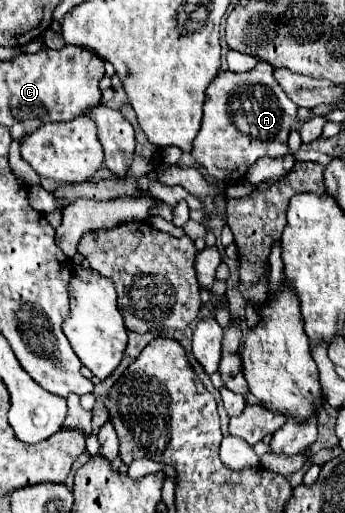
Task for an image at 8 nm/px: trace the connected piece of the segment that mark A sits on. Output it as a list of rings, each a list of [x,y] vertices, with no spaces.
[[[258,63],[248,73],[224,71],[206,89],[202,129],[194,139],[192,157],[216,183],[238,181],[260,157],[284,157],[288,153],[286,141],[296,111],[298,105],[276,83],[268,63]]]

